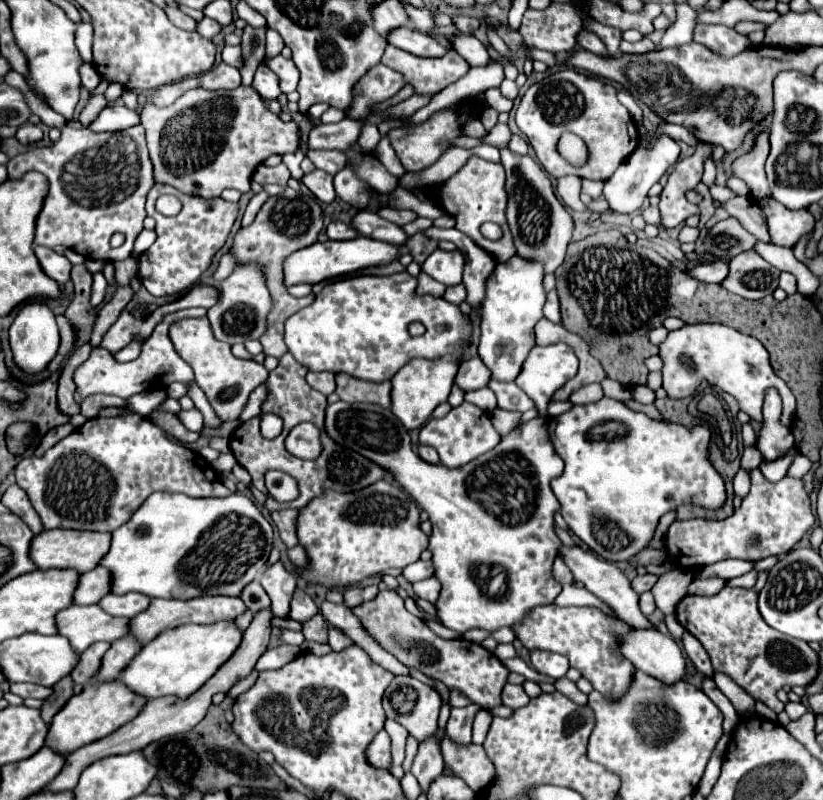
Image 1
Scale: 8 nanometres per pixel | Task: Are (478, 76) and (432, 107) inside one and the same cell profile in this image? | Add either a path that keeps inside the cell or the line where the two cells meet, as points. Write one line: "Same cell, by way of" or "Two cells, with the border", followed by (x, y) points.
Same cell, by way of (456, 93)

